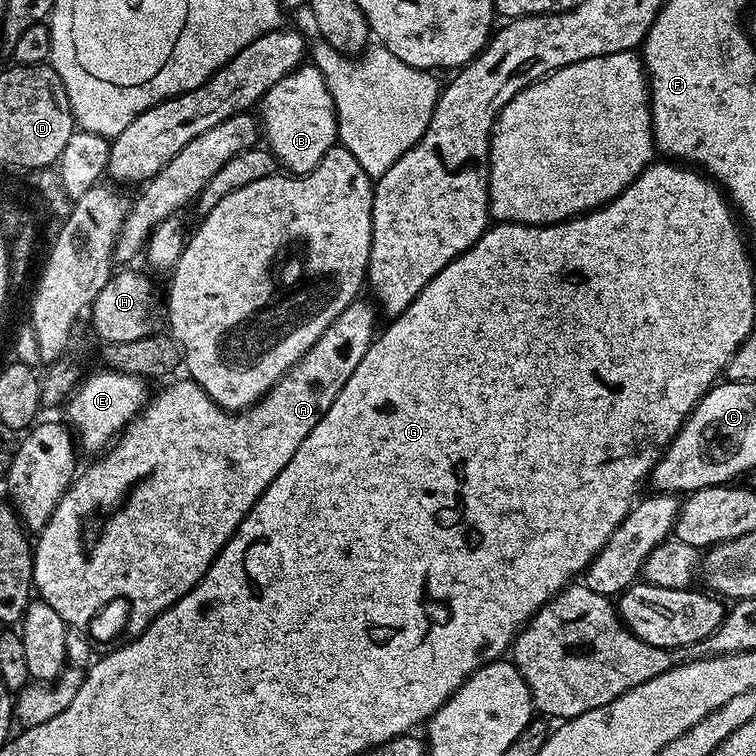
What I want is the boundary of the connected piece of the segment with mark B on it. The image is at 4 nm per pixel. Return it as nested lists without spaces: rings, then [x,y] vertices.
[[[303,64],[276,82],[261,98],[261,108],[261,129],[266,146],[277,163],[293,175],[304,175],[316,168],[337,143],[336,107],[325,78],[316,65]]]

